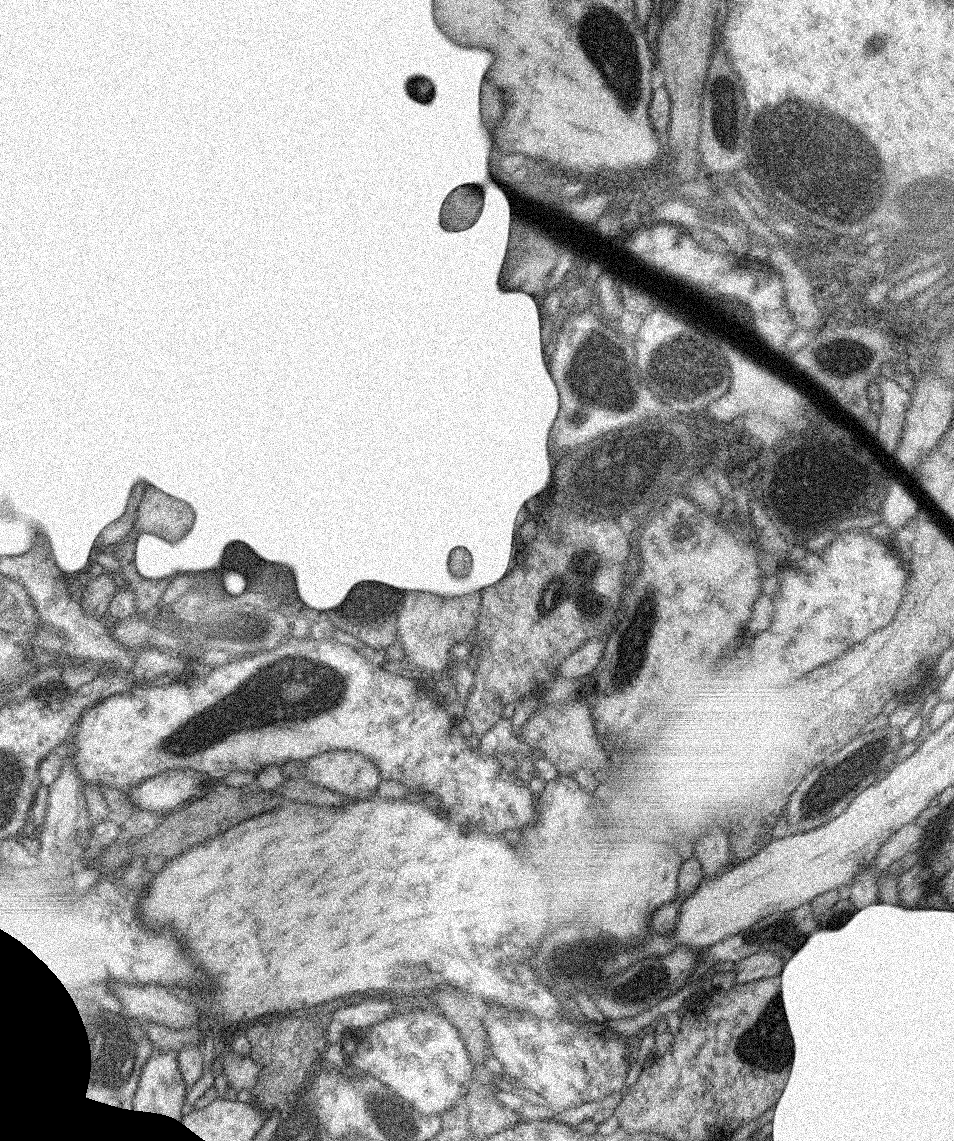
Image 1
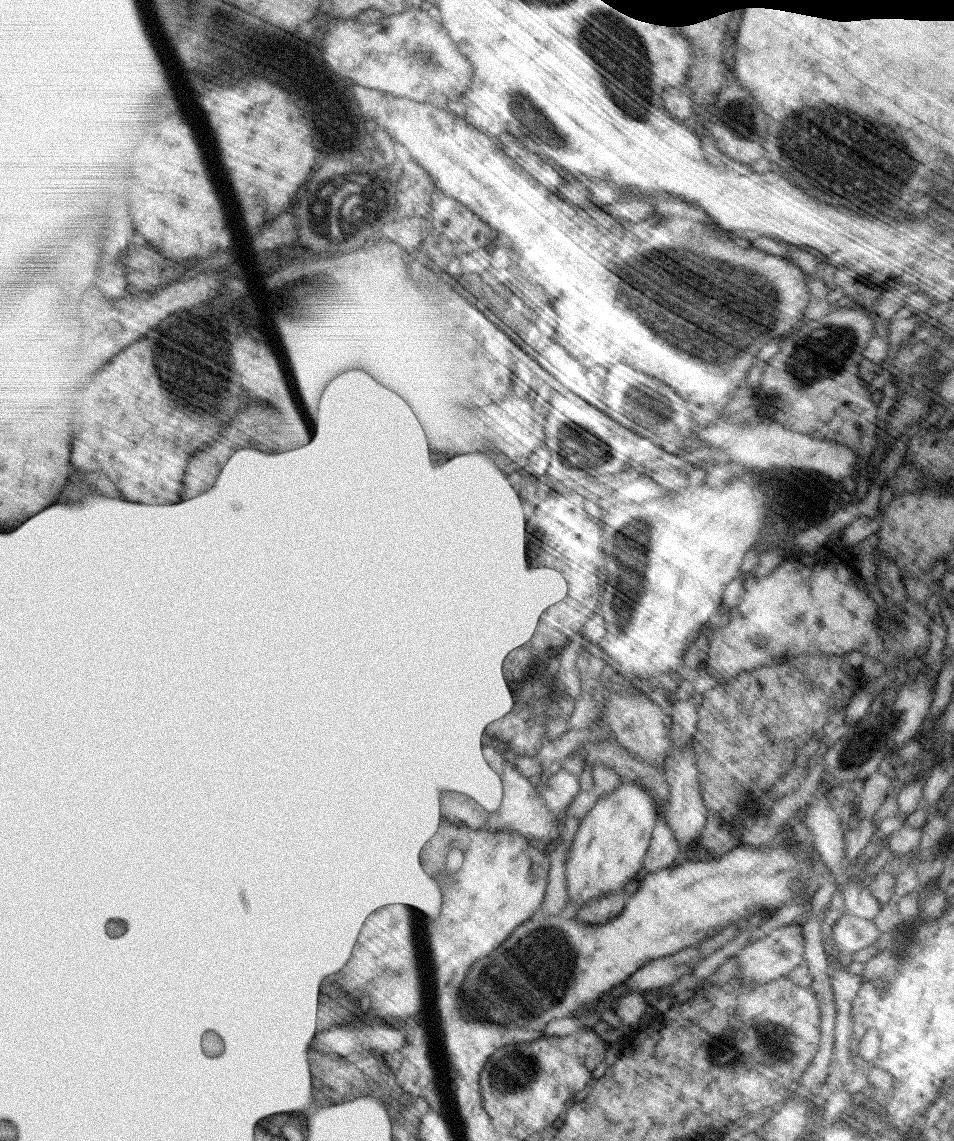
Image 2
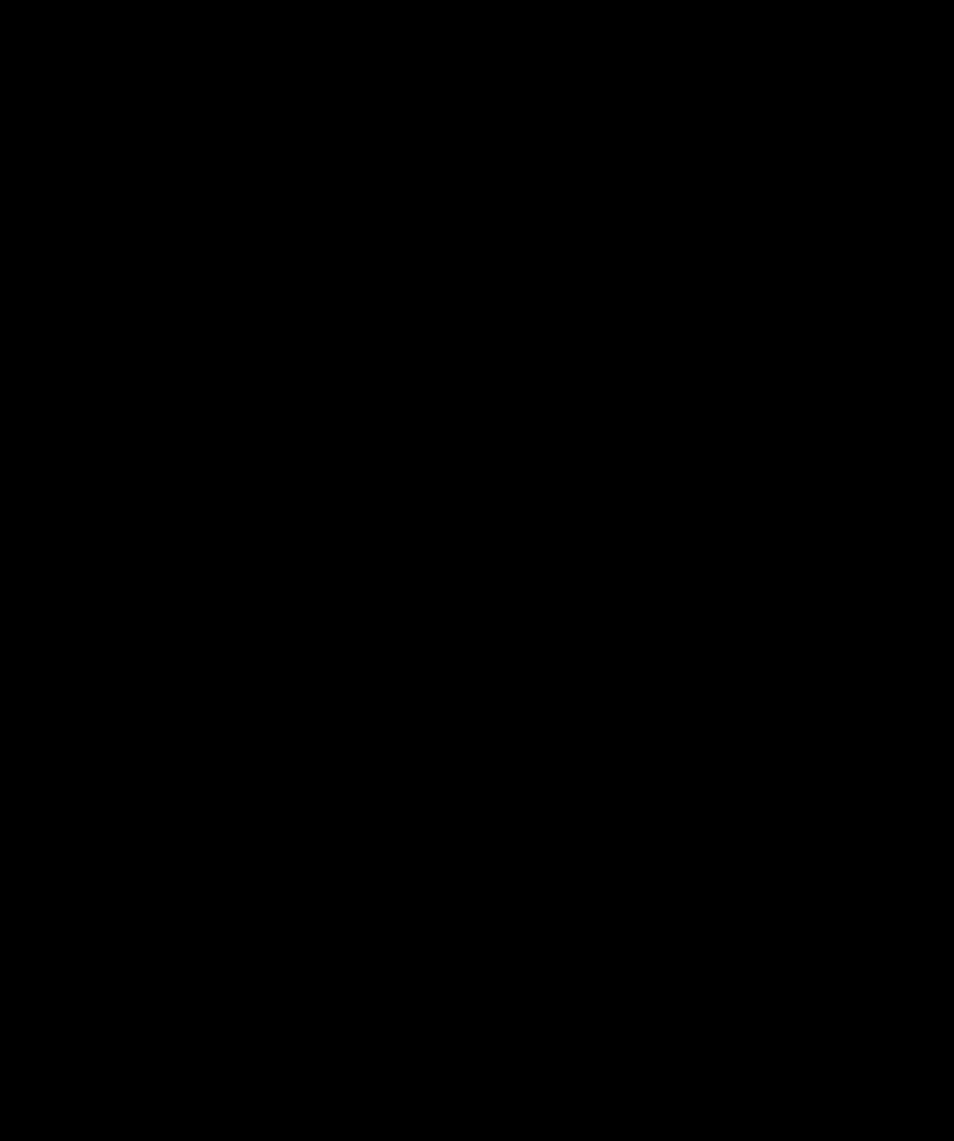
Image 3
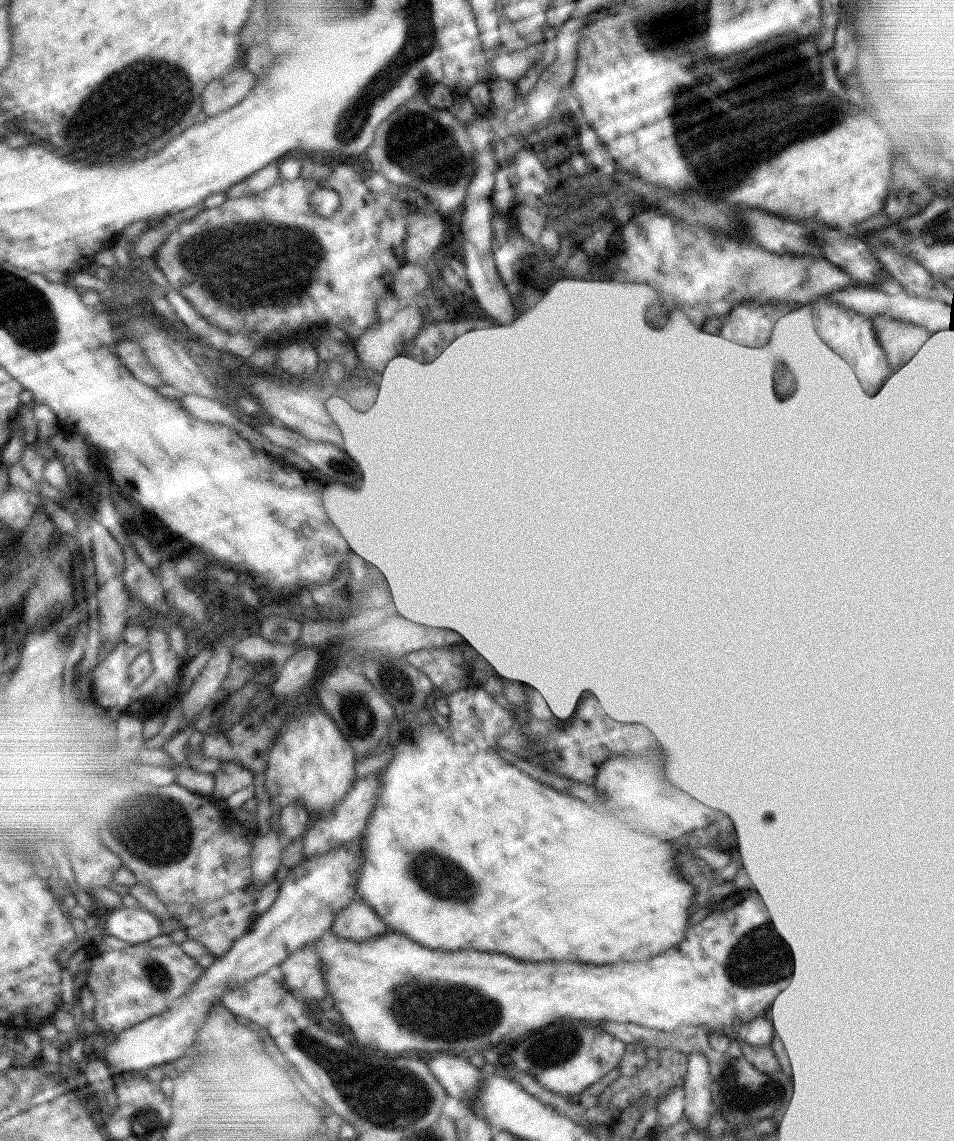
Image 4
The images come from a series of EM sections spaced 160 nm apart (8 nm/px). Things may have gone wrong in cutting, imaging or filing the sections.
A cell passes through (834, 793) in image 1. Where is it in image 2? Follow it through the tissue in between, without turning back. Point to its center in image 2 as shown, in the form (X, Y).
(855, 756)

